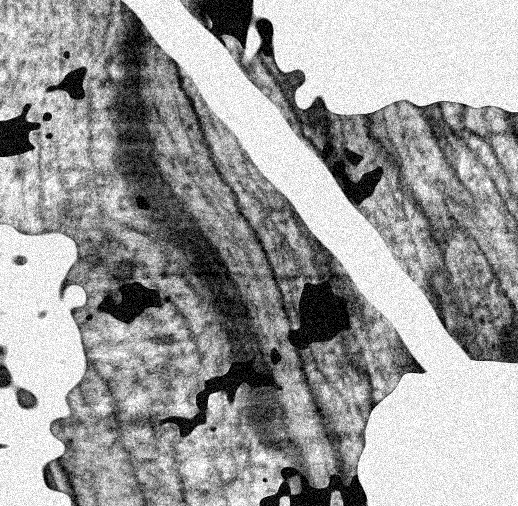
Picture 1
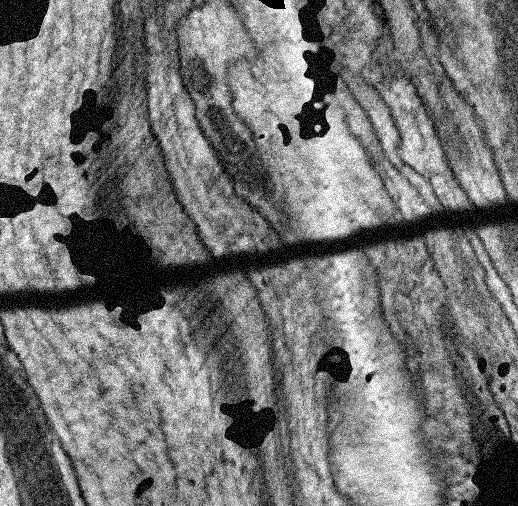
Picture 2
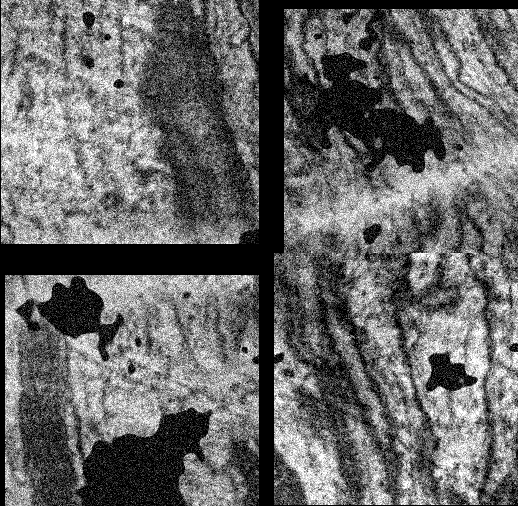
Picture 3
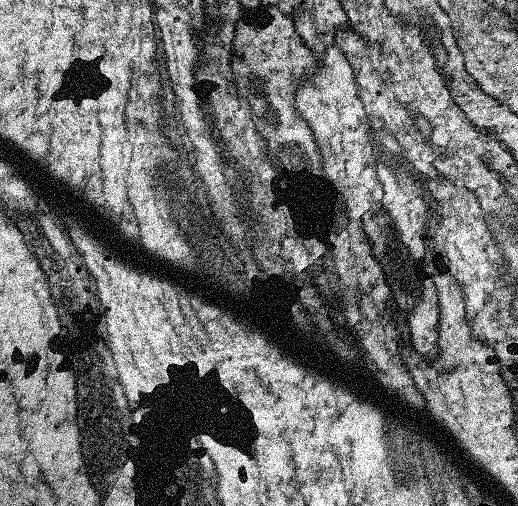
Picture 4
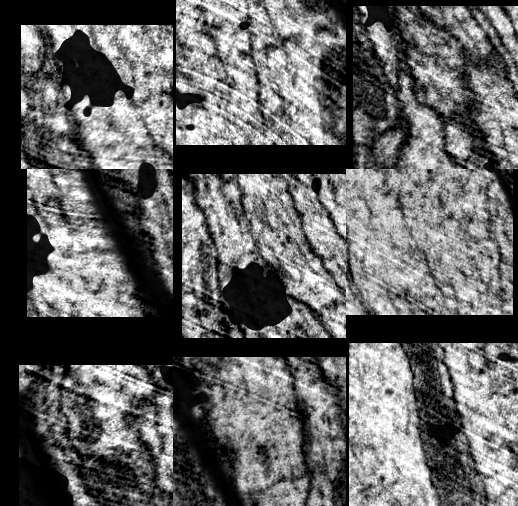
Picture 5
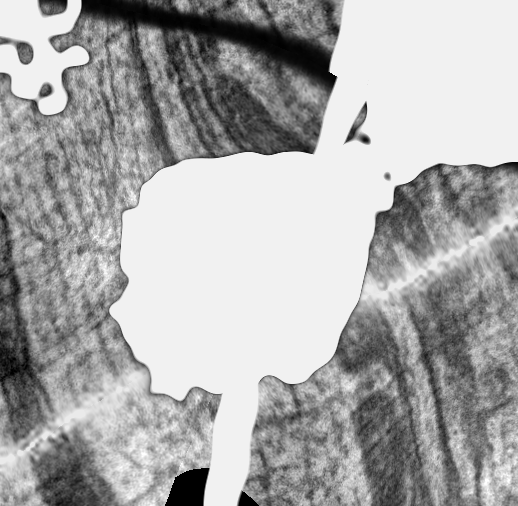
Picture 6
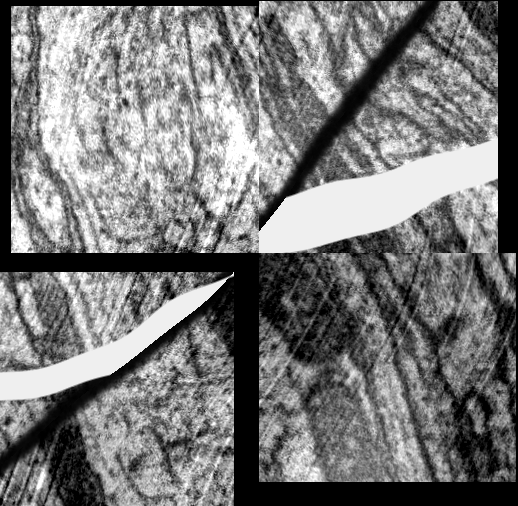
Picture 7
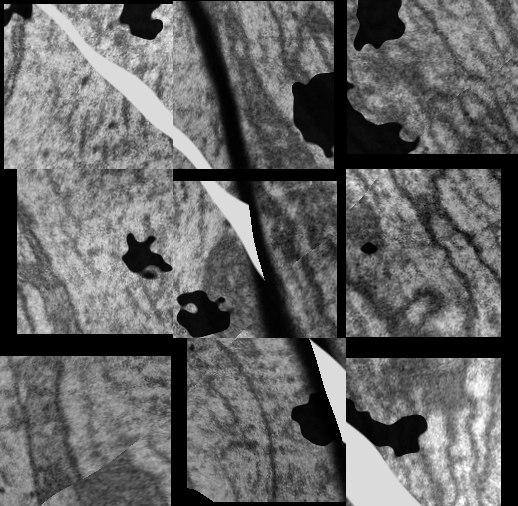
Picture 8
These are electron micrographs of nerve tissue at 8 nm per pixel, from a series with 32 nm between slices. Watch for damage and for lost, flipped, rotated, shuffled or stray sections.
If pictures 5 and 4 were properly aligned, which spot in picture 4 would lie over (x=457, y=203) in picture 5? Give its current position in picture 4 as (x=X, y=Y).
(x=95, y=120)

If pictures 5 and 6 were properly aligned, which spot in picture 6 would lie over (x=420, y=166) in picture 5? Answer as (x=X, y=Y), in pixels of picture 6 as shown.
(x=482, y=289)

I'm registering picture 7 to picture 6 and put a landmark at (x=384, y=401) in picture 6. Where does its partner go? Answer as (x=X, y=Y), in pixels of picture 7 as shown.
(x=347, y=399)

